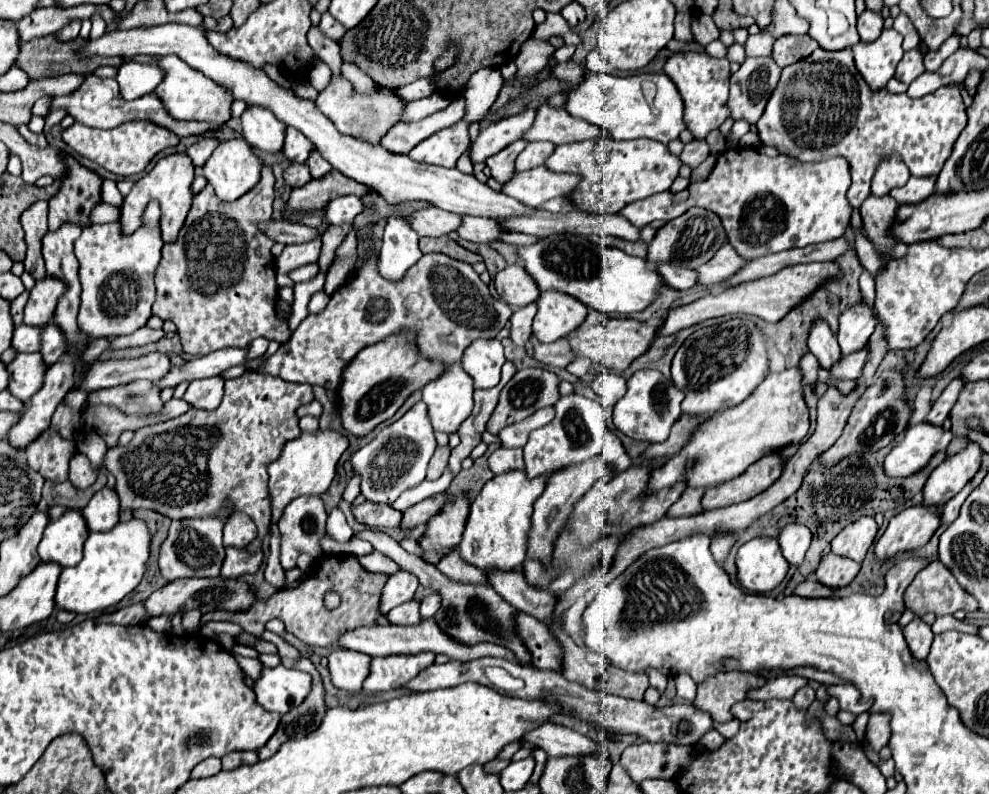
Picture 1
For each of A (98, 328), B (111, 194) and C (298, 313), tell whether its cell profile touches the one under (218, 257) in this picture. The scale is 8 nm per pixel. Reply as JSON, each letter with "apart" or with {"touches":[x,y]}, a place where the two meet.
{"A":{"touches":[153,279]},"B":"apart","C":{"touches":[288,326]}}

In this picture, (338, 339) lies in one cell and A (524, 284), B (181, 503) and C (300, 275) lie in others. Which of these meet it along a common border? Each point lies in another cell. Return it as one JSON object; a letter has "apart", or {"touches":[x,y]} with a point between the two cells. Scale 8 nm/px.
{"A":{"touches":[506,303]},"B":{"touches":[285,380]},"C":"apart"}

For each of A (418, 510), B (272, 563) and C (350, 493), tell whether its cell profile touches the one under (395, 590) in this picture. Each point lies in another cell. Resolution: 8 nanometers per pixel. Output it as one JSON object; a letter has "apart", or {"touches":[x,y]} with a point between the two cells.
{"A":"apart","B":"apart","C":"apart"}

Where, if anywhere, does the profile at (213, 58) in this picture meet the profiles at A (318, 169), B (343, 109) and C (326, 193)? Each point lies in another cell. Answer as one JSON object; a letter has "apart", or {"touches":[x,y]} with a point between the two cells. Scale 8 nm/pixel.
{"A":{"touches":[324,158]},"B":{"touches":[341,132]},"C":{"touches":[352,179]}}

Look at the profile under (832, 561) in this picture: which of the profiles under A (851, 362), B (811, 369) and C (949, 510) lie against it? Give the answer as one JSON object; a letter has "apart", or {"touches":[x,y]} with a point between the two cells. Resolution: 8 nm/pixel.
{"A":"apart","B":"apart","C":"apart"}

